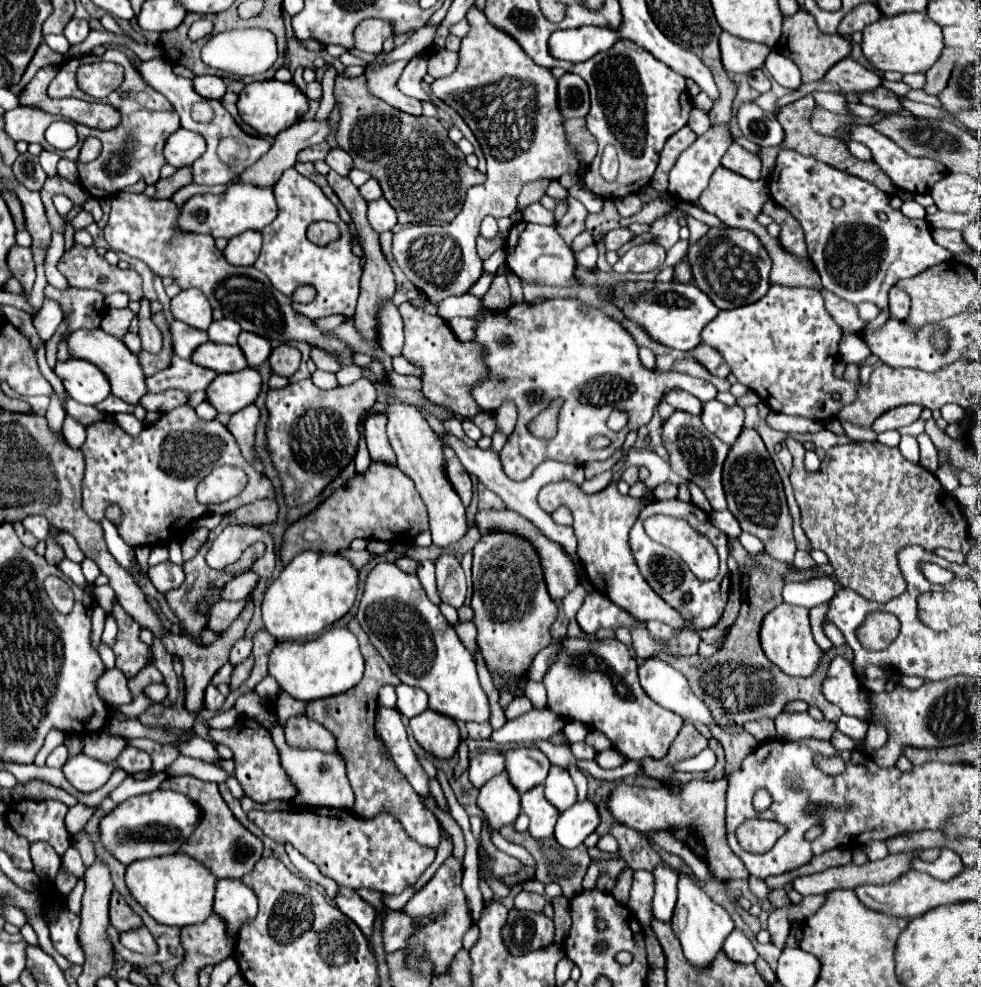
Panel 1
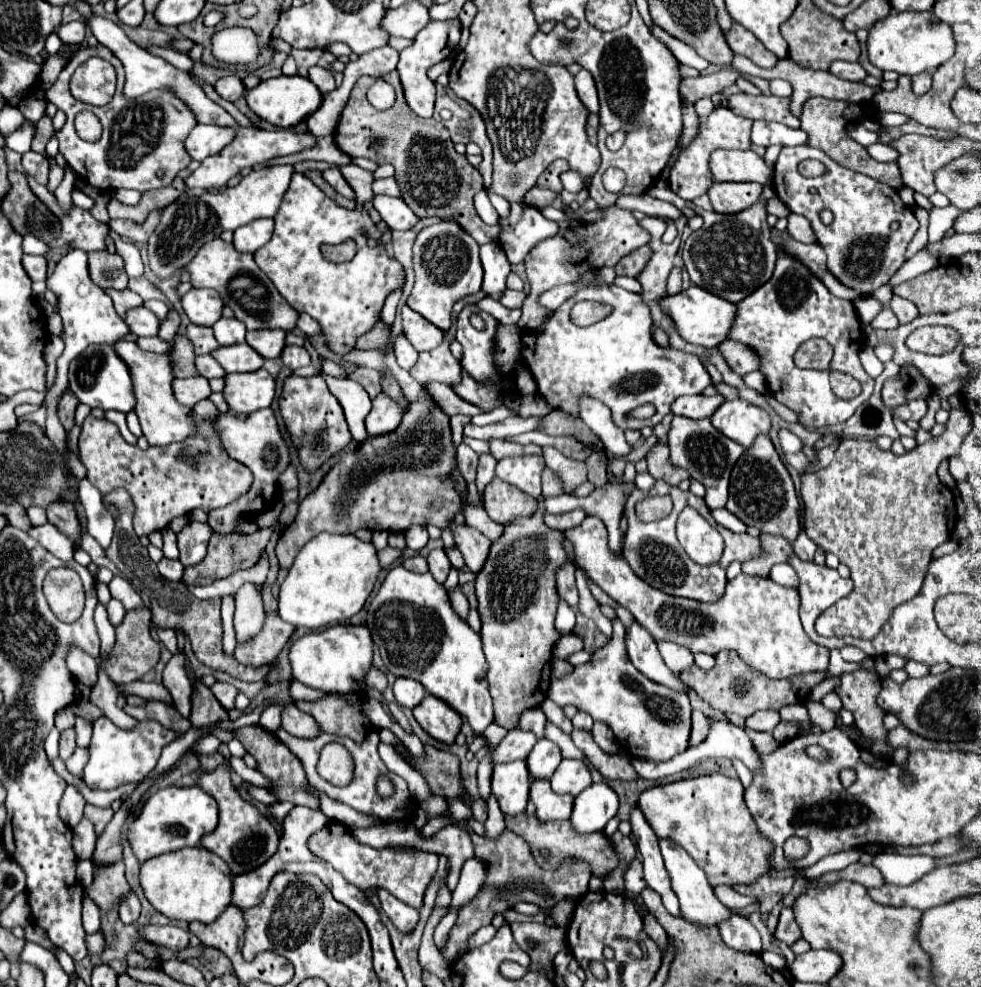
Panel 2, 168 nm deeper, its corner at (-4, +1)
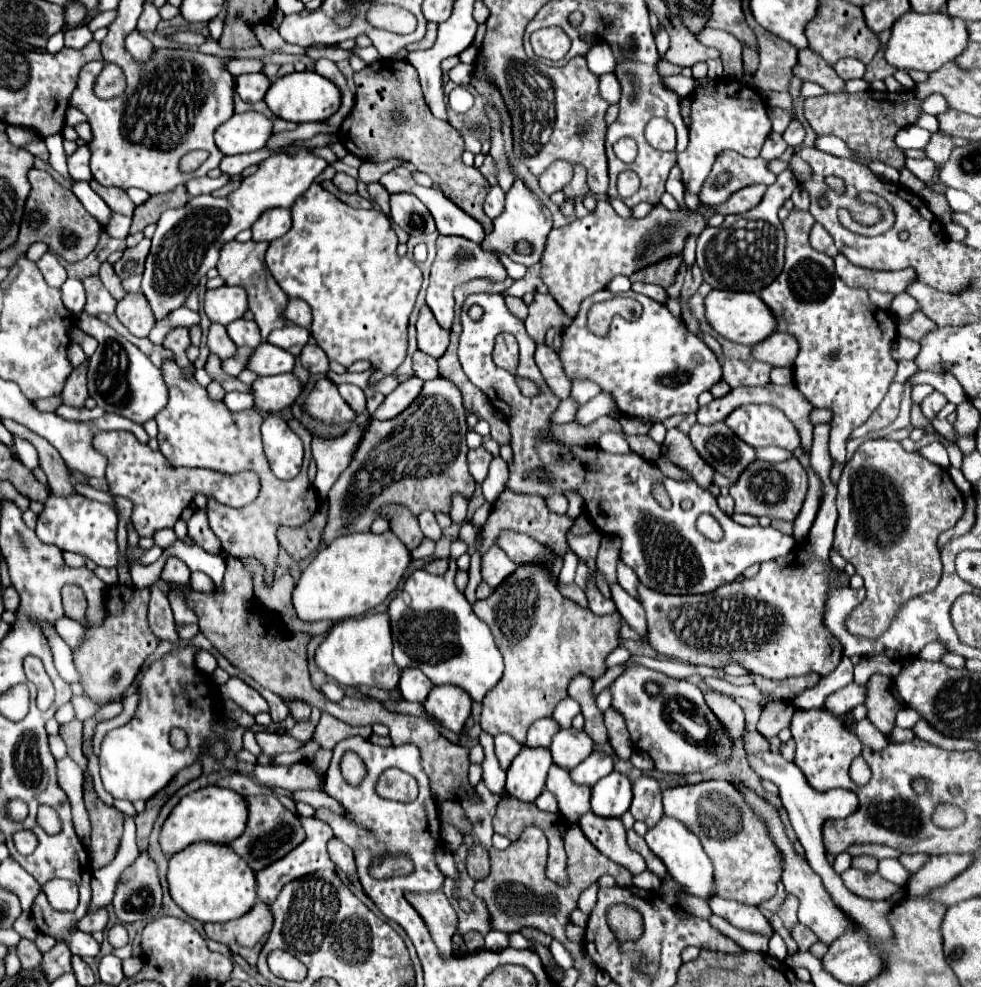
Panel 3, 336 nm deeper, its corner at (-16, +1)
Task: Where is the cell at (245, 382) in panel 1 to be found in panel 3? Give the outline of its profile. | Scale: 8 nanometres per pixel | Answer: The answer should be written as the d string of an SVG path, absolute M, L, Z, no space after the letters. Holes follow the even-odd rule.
M294 374L280 376L260 376L252 384L252 394L256 400L256 408L266 414L276 414L284 408L290 408L300 396L304 384Z

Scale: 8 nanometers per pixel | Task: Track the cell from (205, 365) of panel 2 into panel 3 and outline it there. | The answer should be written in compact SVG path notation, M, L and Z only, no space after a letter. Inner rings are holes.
M238 348L238 352L232 358L228 358L228 360L222 362L224 372L230 374L230 376L238 376L246 368L246 364L248 364L248 360L250 360L252 354L254 354L252 348Z

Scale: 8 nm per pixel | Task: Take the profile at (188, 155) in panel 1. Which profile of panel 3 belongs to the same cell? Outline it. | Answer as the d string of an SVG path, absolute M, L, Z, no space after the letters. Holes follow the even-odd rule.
M250 110L234 114L216 130L216 146L224 150L224 154L244 154L260 150L272 136L272 126L272 120L262 112Z

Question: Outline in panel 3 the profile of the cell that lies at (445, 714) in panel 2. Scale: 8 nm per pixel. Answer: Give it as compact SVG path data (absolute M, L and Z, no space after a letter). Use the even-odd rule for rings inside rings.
M444 684L444 686L434 686L424 702L426 712L444 728L452 732L462 732L464 722L470 716L470 706L472 698L464 694L464 690Z

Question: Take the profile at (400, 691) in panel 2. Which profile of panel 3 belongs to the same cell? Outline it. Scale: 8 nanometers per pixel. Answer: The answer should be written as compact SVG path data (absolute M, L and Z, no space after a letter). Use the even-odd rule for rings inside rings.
M416 668L402 670L400 684L398 684L404 700L408 700L408 702L424 702L428 696L428 690L432 690L432 686L434 684L430 682L430 678Z

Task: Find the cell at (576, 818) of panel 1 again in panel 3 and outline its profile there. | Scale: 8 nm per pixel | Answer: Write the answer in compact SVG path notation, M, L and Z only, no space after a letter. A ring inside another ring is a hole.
M612 772L592 786L592 812L598 816L622 816L632 802L632 784L628 776Z

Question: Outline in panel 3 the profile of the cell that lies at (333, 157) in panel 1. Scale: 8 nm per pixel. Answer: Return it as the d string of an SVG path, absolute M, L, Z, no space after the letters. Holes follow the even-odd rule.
M374 182L374 184L368 184L368 192L370 192L370 200L372 200L374 204L378 204L384 214L388 214L388 212L390 212L390 206L388 206L390 194L386 192L386 188L380 186L378 182Z

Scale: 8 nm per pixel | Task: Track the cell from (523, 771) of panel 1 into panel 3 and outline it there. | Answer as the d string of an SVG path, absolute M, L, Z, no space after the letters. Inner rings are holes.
M574 728L560 730L550 744L554 764L566 770L572 770L576 764L588 758L592 750L594 750L592 738L588 738L584 730L574 730Z

